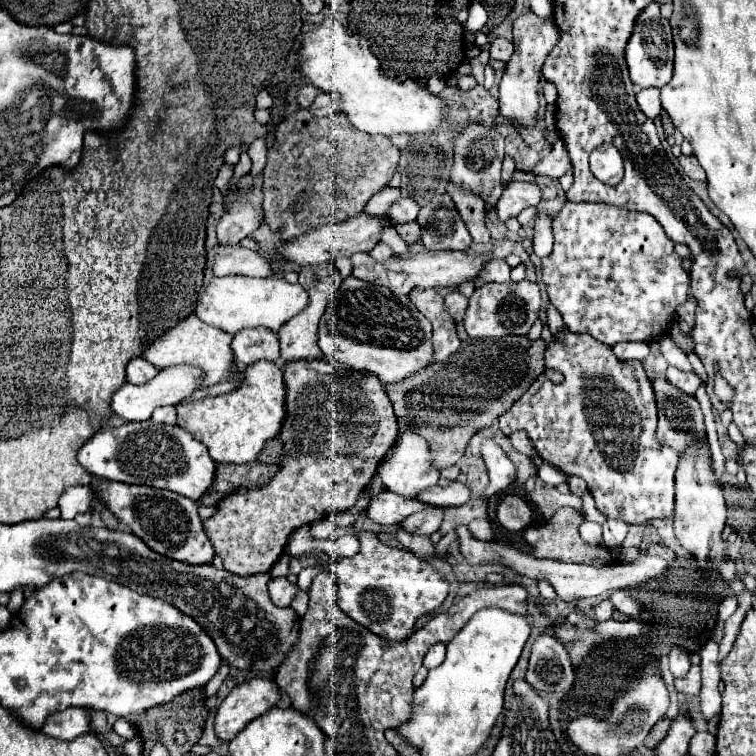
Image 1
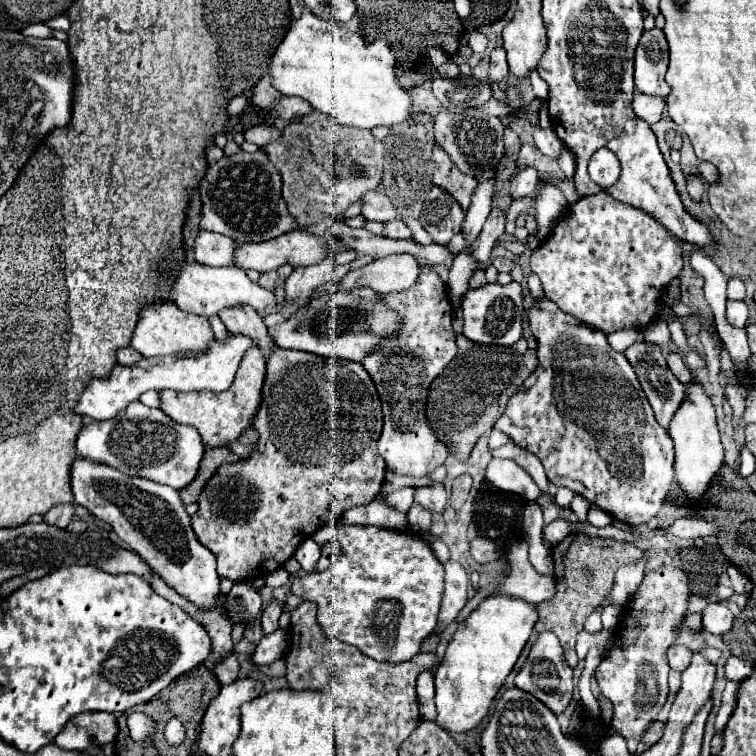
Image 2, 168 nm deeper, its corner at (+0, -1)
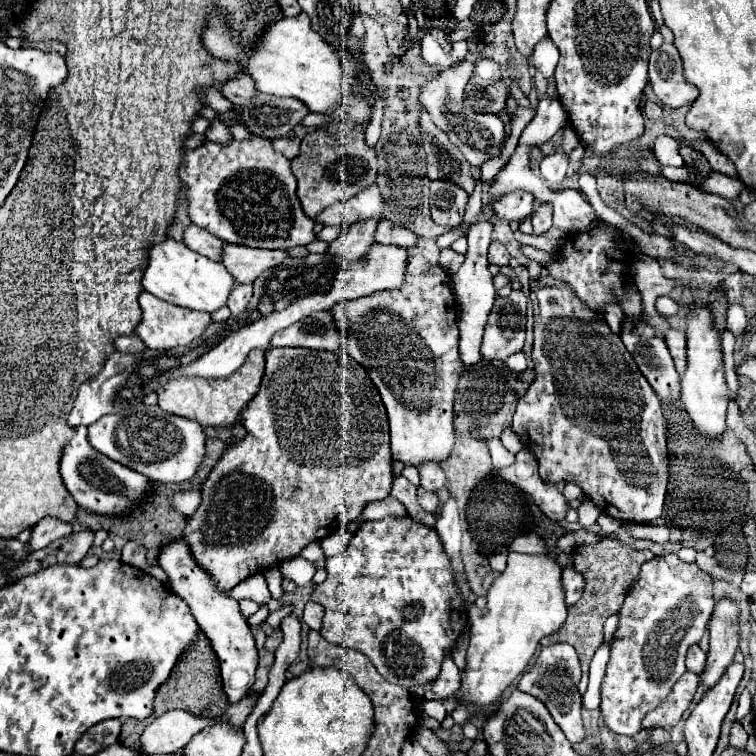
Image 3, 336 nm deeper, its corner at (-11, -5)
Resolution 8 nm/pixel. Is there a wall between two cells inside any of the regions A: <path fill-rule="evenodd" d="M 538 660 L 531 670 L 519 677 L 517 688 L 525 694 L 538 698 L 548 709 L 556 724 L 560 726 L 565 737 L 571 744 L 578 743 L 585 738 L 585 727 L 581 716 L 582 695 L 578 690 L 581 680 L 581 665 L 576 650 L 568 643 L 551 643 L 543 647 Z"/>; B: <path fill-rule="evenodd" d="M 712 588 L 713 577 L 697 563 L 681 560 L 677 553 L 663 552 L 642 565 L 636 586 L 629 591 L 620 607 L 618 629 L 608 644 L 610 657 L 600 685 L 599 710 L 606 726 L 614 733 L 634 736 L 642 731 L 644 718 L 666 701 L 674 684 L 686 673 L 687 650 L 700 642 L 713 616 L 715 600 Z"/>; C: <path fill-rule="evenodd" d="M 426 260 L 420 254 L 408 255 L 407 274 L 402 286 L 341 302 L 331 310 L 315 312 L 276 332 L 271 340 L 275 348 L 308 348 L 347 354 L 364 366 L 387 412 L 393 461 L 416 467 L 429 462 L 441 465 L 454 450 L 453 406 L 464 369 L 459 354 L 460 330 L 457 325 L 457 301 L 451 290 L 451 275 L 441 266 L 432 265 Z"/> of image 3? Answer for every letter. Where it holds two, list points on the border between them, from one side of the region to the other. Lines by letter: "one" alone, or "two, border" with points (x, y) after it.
A: one
B: one
C: two, border (333, 309), (332, 314), (336, 327), (342, 336), (339, 351)

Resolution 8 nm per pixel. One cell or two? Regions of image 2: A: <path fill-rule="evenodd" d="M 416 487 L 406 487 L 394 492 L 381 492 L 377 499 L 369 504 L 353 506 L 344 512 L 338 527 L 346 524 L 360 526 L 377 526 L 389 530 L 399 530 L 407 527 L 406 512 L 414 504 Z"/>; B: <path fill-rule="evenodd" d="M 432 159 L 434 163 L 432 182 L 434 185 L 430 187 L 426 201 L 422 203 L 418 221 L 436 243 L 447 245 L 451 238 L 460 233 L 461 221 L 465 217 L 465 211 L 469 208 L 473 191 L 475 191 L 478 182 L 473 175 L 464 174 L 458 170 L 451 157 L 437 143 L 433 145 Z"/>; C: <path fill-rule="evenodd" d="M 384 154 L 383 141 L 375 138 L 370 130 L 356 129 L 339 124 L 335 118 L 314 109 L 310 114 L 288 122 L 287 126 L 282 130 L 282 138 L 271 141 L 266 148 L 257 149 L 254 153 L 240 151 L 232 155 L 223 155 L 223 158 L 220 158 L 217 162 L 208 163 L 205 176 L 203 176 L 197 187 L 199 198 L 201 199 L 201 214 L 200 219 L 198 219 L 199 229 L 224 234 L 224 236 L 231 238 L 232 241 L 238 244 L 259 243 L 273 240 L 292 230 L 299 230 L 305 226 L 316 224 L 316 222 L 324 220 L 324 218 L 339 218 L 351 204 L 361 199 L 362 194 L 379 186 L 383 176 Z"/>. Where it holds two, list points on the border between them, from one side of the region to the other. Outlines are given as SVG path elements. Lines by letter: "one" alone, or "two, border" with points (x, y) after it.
A: two, border (376, 499), (391, 507), (405, 513)
B: two, border (434, 185), (439, 185), (447, 191), (464, 211)
C: two, border (264, 149), (263, 151), (268, 159), (280, 173), (281, 194), (289, 213), (300, 228)

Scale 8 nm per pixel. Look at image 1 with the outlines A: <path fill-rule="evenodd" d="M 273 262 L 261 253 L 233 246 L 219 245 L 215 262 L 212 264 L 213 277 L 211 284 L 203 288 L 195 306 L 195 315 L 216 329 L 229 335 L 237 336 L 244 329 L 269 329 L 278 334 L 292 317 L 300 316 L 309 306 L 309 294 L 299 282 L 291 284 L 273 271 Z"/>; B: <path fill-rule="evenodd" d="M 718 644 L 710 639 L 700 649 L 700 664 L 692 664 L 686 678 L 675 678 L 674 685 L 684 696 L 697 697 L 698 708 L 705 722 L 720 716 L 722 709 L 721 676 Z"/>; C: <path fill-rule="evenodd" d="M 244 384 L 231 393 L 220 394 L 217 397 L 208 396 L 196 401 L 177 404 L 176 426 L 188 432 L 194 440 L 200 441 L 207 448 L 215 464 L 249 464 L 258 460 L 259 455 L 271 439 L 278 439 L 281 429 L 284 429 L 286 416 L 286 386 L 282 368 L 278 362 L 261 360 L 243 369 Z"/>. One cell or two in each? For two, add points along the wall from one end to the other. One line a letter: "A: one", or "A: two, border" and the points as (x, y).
A: two, border (276, 274), (266, 277), (244, 275), (215, 276)
B: two, border (700, 664), (699, 691), (697, 696)
C: one

